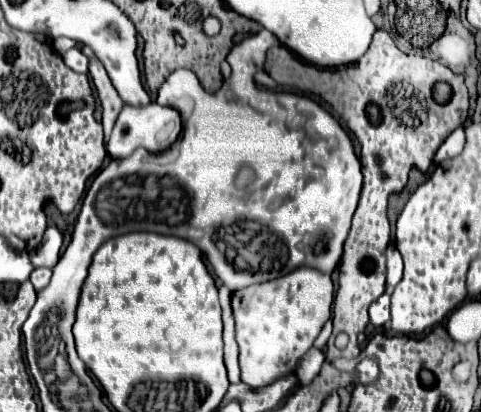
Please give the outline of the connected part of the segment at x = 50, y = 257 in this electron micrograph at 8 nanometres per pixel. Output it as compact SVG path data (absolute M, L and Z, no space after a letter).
M50 225L44 233L44 241L42 245L30 252L30 259L34 261L36 267L50 267L54 269L54 265L60 258L60 249L62 249L62 233L56 225Z

